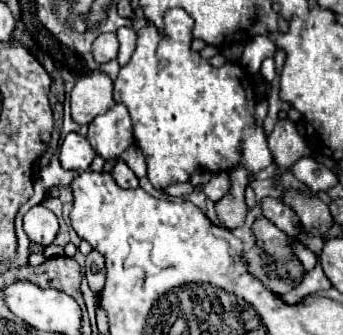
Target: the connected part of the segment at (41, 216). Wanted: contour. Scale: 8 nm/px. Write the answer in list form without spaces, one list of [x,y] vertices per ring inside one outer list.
[[[38,204],[24,214],[24,232],[32,242],[48,246],[58,234],[58,218],[54,216],[54,212]]]

